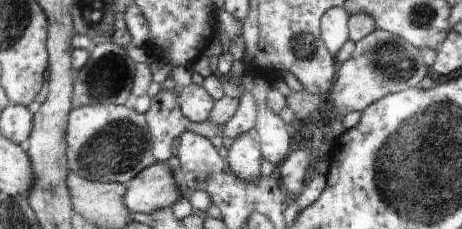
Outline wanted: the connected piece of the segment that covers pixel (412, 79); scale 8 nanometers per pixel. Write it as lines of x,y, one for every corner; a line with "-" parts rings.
377,28
369,35
354,42
351,57
340,64
338,82
332,91
331,99
337,109
343,113
363,111
389,93
417,87
427,75
427,67
419,48
413,47
407,40
391,35

